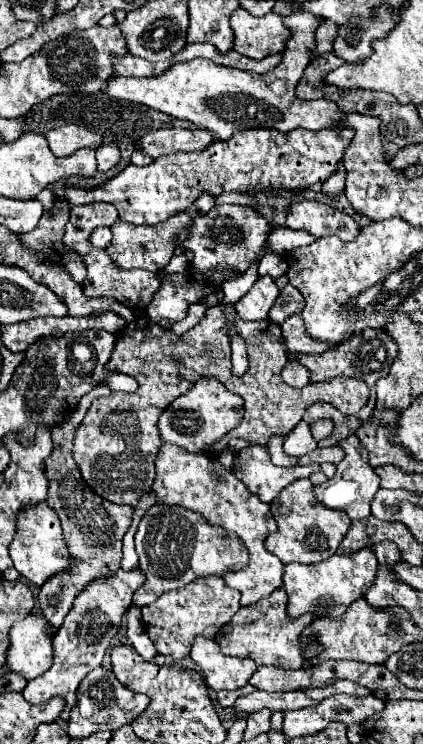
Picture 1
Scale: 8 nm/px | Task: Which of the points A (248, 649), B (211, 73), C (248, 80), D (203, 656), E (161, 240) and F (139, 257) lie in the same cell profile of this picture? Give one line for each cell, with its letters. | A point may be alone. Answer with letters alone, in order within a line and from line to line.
A
B C
D
E F

